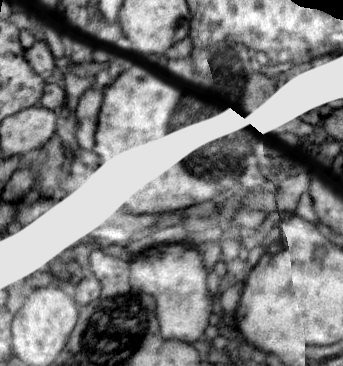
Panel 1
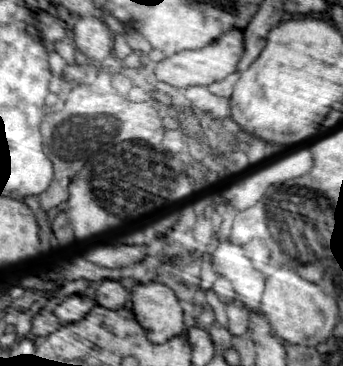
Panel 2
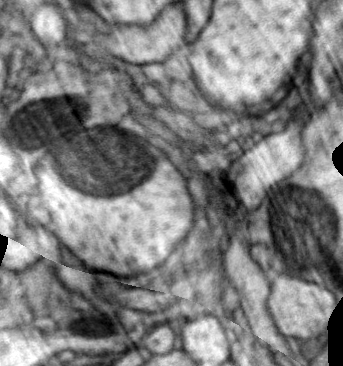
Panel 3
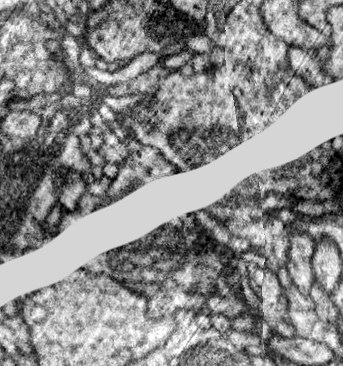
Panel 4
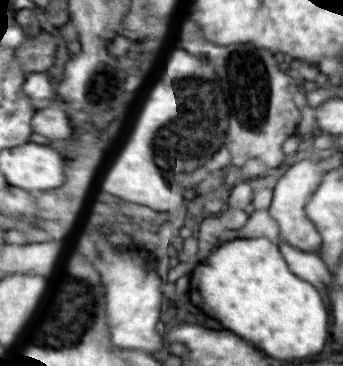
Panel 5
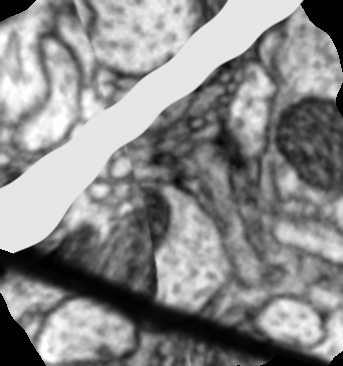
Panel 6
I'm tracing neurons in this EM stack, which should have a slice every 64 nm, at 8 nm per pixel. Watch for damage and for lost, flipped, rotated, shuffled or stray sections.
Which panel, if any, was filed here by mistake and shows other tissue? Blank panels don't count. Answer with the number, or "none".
4

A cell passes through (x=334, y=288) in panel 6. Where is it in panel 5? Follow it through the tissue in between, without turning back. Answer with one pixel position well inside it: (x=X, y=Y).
(x=14, y=200)

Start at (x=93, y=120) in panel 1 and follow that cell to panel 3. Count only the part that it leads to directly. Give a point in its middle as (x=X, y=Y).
(x=137, y=299)

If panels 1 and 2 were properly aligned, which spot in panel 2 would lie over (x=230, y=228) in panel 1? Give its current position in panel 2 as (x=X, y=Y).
(x=223, y=167)

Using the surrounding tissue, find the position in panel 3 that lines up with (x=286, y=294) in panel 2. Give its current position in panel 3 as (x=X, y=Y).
(x=288, y=293)

